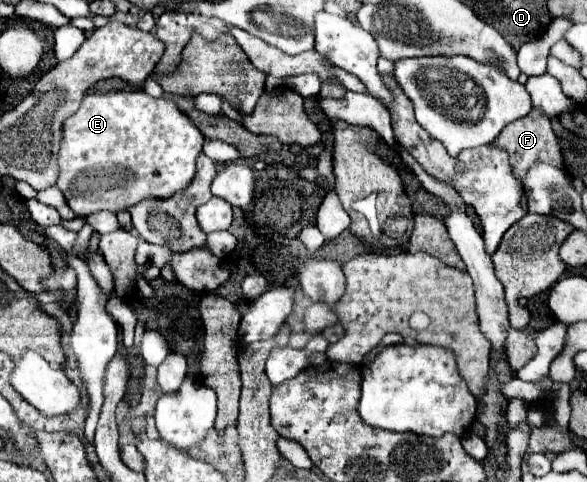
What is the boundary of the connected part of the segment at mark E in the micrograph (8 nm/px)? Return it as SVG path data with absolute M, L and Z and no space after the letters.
M143 90L87 94L79 110L63 124L57 158L59 178L55 186L63 192L69 208L77 216L89 216L101 210L117 214L141 200L169 198L177 190L187 188L195 178L195 160L203 150L203 142L205 138L193 120L167 98L153 98Z

